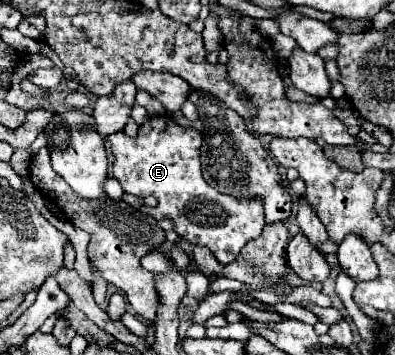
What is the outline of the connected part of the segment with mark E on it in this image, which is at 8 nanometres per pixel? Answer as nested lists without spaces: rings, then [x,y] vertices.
[[[154,115],[148,117],[144,125],[140,125],[136,137],[128,137],[124,131],[118,131],[106,137],[110,143],[110,151],[114,155],[112,163],[112,177],[116,177],[126,193],[136,197],[156,197],[156,205],[144,205],[140,211],[152,215],[154,219],[170,217],[176,223],[176,231],[190,243],[206,245],[220,263],[230,263],[238,257],[244,243],[256,239],[264,227],[264,207],[262,199],[238,199],[232,195],[222,195],[214,187],[210,187],[202,177],[200,167],[200,147],[202,147],[202,133],[192,127],[180,127],[170,115]]]

